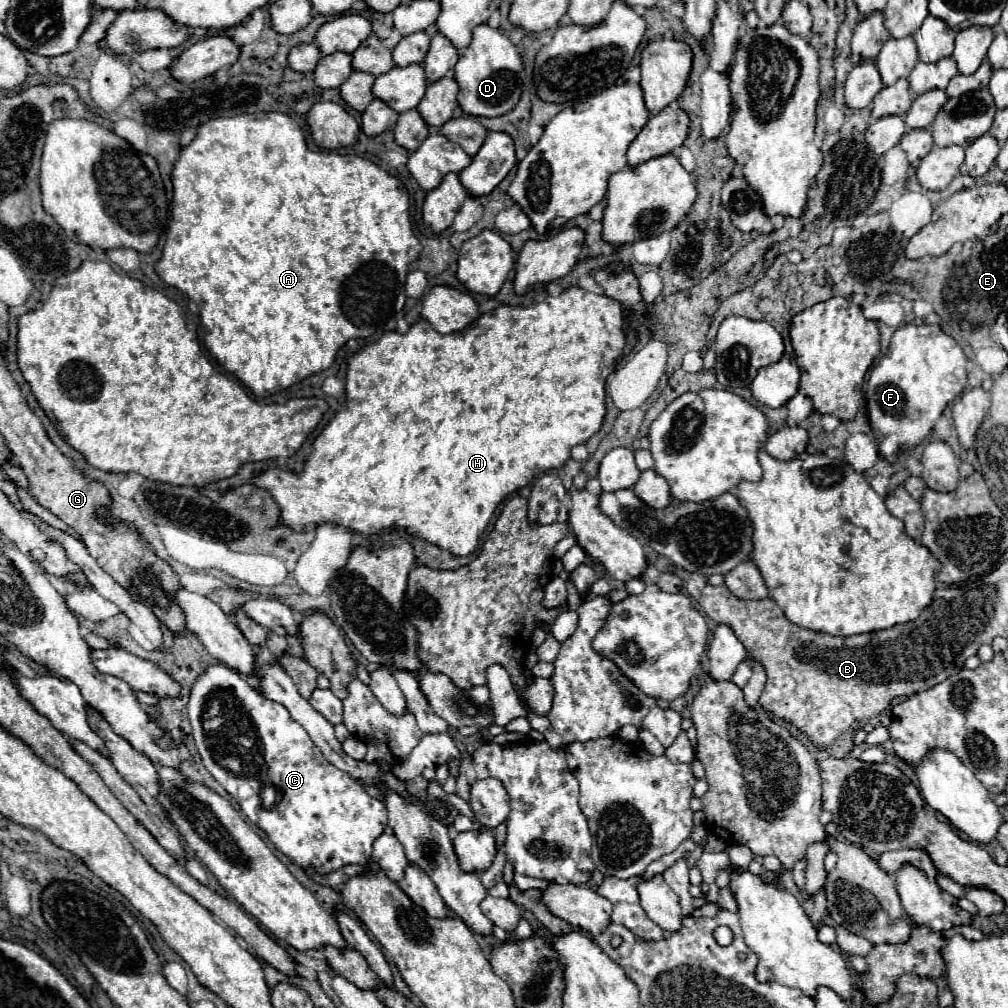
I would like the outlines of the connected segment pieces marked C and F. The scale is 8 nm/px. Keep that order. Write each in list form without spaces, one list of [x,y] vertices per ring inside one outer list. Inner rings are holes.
[[[217,663],[217,665],[211,665],[211,667],[207,667],[199,677],[197,677],[197,681],[195,681],[195,685],[191,687],[191,697],[189,697],[189,723],[191,723],[191,727],[193,727],[193,739],[195,739],[195,747],[197,747],[197,751],[199,751],[199,755],[201,755],[201,759],[203,759],[203,765],[205,765],[205,769],[215,777],[215,781],[217,783],[221,783],[223,787],[225,787],[225,791],[241,805],[241,811],[247,815],[247,819],[251,821],[251,823],[255,823],[259,829],[263,829],[267,835],[269,835],[269,839],[273,841],[273,845],[283,853],[283,855],[287,855],[295,865],[299,865],[299,867],[309,867],[309,865],[313,865],[313,869],[317,871],[317,873],[329,873],[329,871],[337,871],[337,869],[341,869],[343,865],[349,865],[349,863],[359,863],[359,865],[365,865],[369,859],[371,859],[371,845],[373,845],[373,841],[383,833],[383,829],[385,829],[385,825],[387,825],[387,809],[385,809],[385,805],[379,801],[379,799],[375,799],[375,797],[371,797],[357,781],[353,781],[345,771],[339,771],[337,767],[331,767],[331,763],[327,763],[327,759],[323,757],[323,753],[315,747],[315,743],[309,739],[309,735],[307,735],[307,731],[297,723],[297,721],[293,721],[291,719],[291,715],[289,715],[289,711],[281,705],[281,703],[275,703],[275,701],[271,701],[271,699],[267,699],[267,697],[263,697],[257,689],[253,689],[235,669],[231,669],[231,667],[227,667],[227,665],[221,665],[221,663]],[[211,699],[219,699],[221,703],[223,703],[223,713],[227,715],[227,719],[233,719],[233,723],[241,723],[241,731],[253,741],[253,747],[251,747],[251,755],[253,755],[253,763],[245,769],[245,765],[243,765],[243,761],[241,761],[241,757],[223,757],[221,761],[217,761],[213,755],[213,749],[209,749],[207,747],[207,735],[205,735],[205,729],[203,729],[203,723],[201,723],[201,715],[205,713],[205,709],[207,709],[207,705],[209,705],[209,701]]]
[[[905,323],[903,327],[899,327],[891,337],[889,351],[883,357],[875,359],[867,381],[869,423],[879,445],[879,453],[887,461],[895,461],[901,445],[909,447],[919,445],[931,433],[933,423],[943,413],[947,403],[959,397],[965,387],[967,387],[967,357],[961,345],[953,337],[945,335],[939,325]]]

